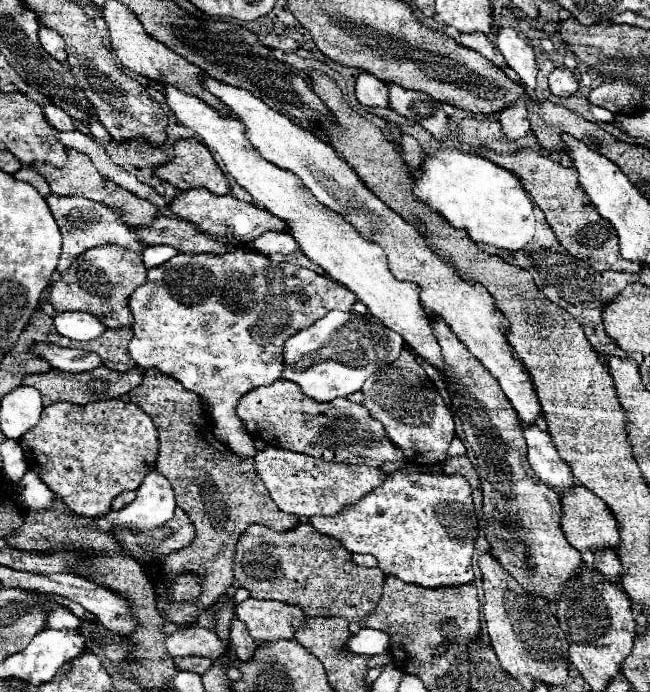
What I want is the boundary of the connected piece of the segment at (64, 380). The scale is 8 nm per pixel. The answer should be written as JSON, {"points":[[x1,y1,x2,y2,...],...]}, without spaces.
{"points":[[106,366,88,370,88,372,80,372,80,374,70,374,70,372,62,372,62,370,48,370,44,374,34,374,34,376,26,376,22,382,24,386,34,386,36,390,40,390,42,394,42,404,50,406,54,402,72,402,72,404,88,404,88,402,96,402,96,400,108,400,108,398,120,398,124,394,128,394,132,388,136,388,136,384,140,384,142,380,142,370,138,366,130,368,128,372,112,372]]}

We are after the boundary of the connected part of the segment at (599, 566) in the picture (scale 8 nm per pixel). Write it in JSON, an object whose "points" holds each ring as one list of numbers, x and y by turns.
{"points":[[614,550,594,552,594,566,612,584,620,584,620,580,622,580,622,568,620,568,620,558,616,556]]}

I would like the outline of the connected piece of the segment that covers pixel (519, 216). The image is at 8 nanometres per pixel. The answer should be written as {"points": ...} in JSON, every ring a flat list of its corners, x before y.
{"points":[[440,146,422,170,412,170,414,194,440,212,454,228,462,228,474,242,520,250,534,238,534,202,514,172,458,148]]}

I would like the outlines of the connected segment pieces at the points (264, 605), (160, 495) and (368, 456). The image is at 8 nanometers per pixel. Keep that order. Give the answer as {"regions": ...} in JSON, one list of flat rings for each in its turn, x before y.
{"regions":[[[248,598,240,604,236,604,236,616,238,616,238,620,242,620,246,624,248,632,256,644,276,642,280,638,292,640,294,632,306,624,306,616,304,616,304,612,300,612,300,608,296,608,292,604,284,604,284,602,264,602,264,600,256,600,256,598]],[[150,472,144,482,140,484,140,488,136,490,136,498,134,502,126,504,122,510,108,510,104,516,100,518,90,518,90,524,94,528,100,528,102,532,108,532,112,534,116,528,120,530,154,530,154,528,160,528,164,526,172,516,174,516,174,508,176,508,176,500,174,500,174,490,170,486,170,482,158,474,158,472]],[[276,380,270,386,250,390,240,398,236,414,242,418,248,432,268,446,282,446,326,462,366,464,374,468,380,468,386,462,404,462,404,452,388,440,384,426,378,420,372,420,366,406,350,402,348,398,336,398,332,402,310,400,300,392,300,386,288,380]]]}

